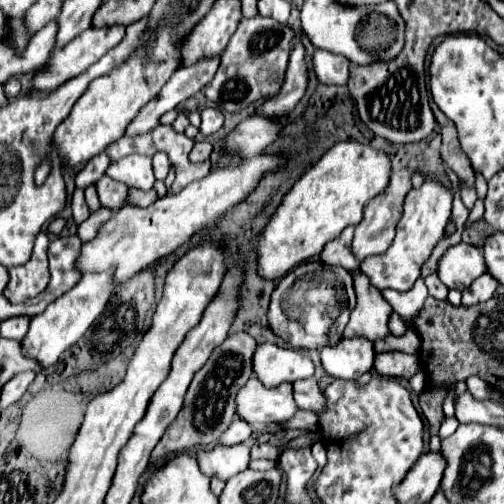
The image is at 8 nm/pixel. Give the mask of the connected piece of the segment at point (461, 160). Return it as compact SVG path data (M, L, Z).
M430 100L430 106L434 115L436 115L436 121L438 121L440 127L442 127L442 129L440 129L440 133L442 133L442 149L440 149L442 161L458 175L458 179L460 179L466 187L474 187L474 177L472 177L470 161L468 161L466 153L464 153L462 147L460 147L456 127L452 125L452 121L450 121L448 117L442 115L442 111L433 100Z

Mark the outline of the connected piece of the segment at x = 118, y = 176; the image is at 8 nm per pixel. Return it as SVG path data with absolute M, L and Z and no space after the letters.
M128 155L116 161L116 165L110 165L106 171L108 177L114 181L120 181L128 187L138 187L138 189L152 189L154 185L154 173L152 173L152 159L150 157L140 157L140 155Z

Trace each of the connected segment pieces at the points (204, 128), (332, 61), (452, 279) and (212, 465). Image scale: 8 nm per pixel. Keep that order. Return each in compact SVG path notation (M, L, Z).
M214 107L204 109L204 111L202 111L200 133L202 133L202 135L212 135L212 133L216 133L216 131L222 127L222 123L224 123L224 115L222 115L220 109L214 109Z
M316 49L312 55L312 67L320 83L326 85L346 85L348 83L350 61L344 55L330 53L326 49Z
M458 243L450 247L438 261L438 277L448 289L464 291L474 279L486 273L484 255L476 245Z
M246 443L232 445L228 449L214 447L198 451L200 471L204 471L204 475L208 477L218 477L222 481L228 481L236 473L248 469L248 463L250 463L250 447Z

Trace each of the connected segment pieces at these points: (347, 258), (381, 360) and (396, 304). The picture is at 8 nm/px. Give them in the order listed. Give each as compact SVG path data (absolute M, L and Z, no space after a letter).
M354 227L344 229L344 233L340 237L336 237L336 241L330 241L324 247L320 259L324 263L330 263L330 265L340 265L340 267L344 267L348 271L358 269L360 263L356 261L356 257L352 257L352 249L350 249L352 237L354 237Z
M386 351L374 357L374 369L386 375L400 375L410 379L420 371L420 359L416 355L408 355L402 351Z
M418 277L418 281L414 283L414 287L410 291L394 291L394 289L384 289L382 291L384 299L392 305L392 309L396 313L400 313L400 317L404 319L404 323L410 323L412 317L416 317L416 313L420 311L420 305L424 303L424 299L428 297L428 289L424 285L424 279Z

